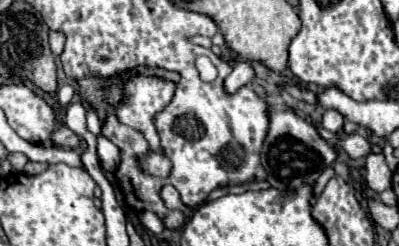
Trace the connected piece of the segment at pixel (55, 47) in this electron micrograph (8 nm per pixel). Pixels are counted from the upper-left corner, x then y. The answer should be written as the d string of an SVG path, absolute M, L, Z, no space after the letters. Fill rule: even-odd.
M50 30L50 46L52 46L52 52L56 56L62 54L62 48L64 48L64 34L60 30Z

